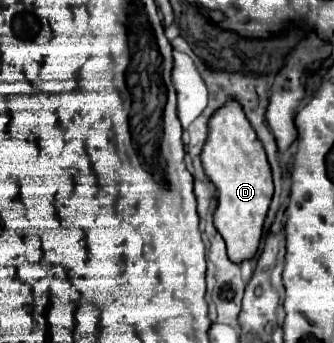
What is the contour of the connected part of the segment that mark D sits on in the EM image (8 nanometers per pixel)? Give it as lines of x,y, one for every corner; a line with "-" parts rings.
228,101
228,105
224,105
224,109
212,117
210,135
202,151
202,165
218,191
214,225
226,241
228,257
234,263
252,259
260,247
262,227
274,195
274,185
264,147
236,101

